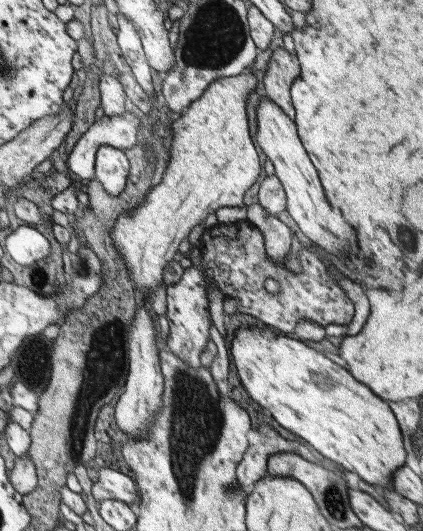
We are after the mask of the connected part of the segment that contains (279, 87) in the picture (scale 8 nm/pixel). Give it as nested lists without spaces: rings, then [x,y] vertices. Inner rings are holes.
[[[284,47],[277,48],[270,58],[263,81],[266,96],[276,102],[277,106],[282,107],[293,120],[295,120],[295,110],[289,90],[295,78],[299,76],[299,70],[300,62],[296,53],[291,54]]]

